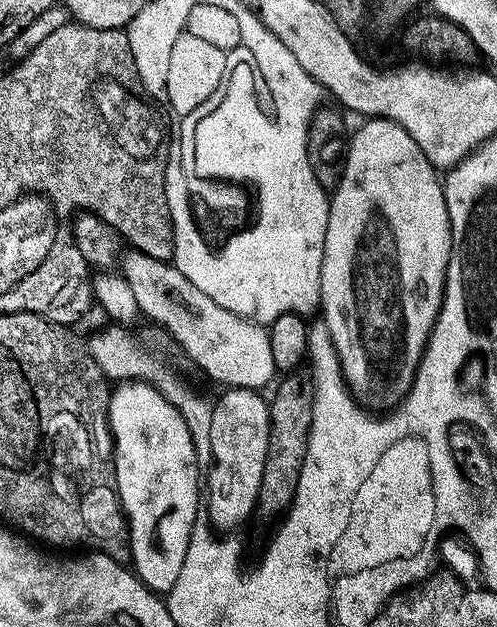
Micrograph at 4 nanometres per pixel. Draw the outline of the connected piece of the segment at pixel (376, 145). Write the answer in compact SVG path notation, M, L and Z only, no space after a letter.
M370 118L362 121L362 126L355 130L355 133L350 137L349 148L345 151L345 170L341 173L341 182L337 189L332 191L329 199L329 219L327 220L327 236L325 237L325 255L323 256L323 268L321 269L321 305L320 313L323 315L323 320L327 324L327 328L331 332L333 347L337 353L338 360L341 361L341 373L345 375L345 382L352 390L354 397L366 407L377 408L373 406L385 406L381 408L393 408L404 399L413 386L413 381L417 375L417 369L421 363L421 357L425 354L425 345L429 342L429 334L433 330L433 323L437 320L437 313L441 310L441 301L445 295L445 277L447 276L447 264L449 257L453 251L453 233L451 232L451 220L447 212L447 200L445 199L445 188L442 179L439 177L438 171L429 163L427 156L423 156L423 152L419 148L419 144L415 144L415 140L411 140L411 136L403 128L399 128L399 124L395 124L389 118Z

